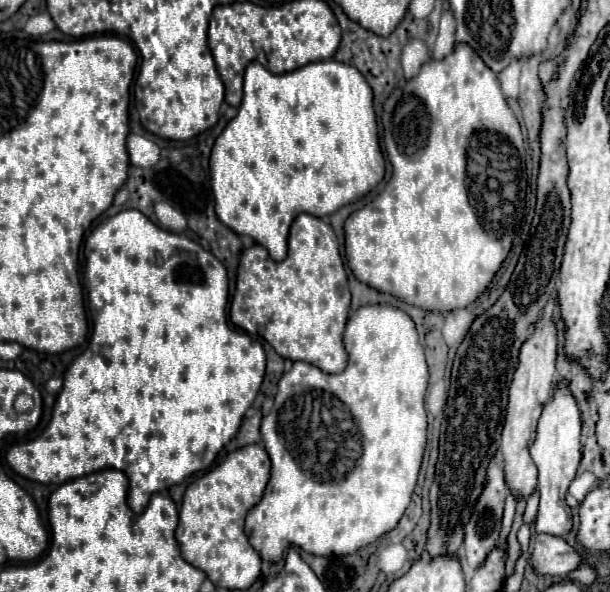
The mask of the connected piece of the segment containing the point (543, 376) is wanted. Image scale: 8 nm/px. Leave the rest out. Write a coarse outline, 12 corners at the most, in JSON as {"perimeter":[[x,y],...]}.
{"perimeter":[[541,318],[523,342],[501,432],[507,486],[537,486],[529,454],[551,396],[557,326]]}

